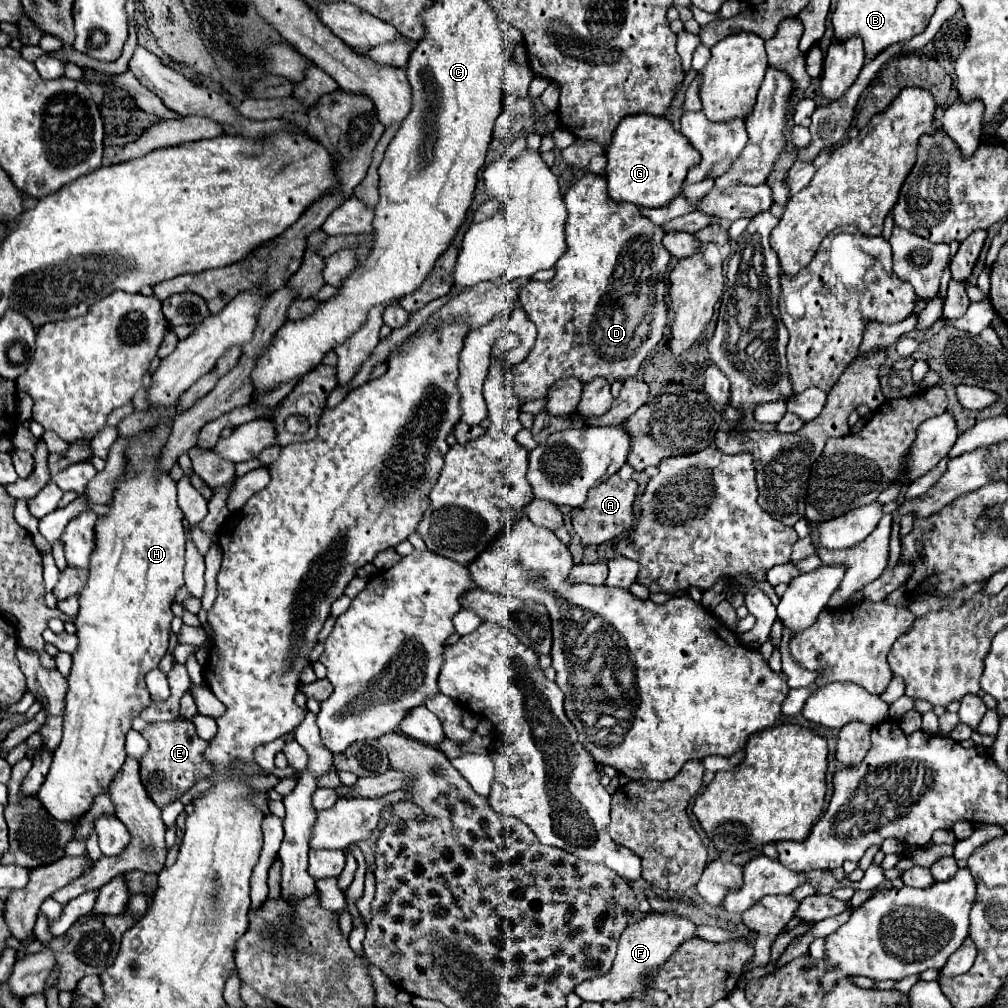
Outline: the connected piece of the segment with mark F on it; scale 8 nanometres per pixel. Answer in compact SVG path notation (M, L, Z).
M650 912L646 918L630 924L622 932L618 940L618 954L610 972L592 980L584 980L584 984L576 986L576 994L586 1002L622 1002L628 998L642 998L648 990L648 984L652 984L656 972L676 950L676 946L694 936L696 924L692 920L682 918L676 912Z

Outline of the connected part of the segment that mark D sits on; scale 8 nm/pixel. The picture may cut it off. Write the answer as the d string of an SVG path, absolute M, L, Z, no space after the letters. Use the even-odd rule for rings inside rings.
M584 174L582 178L578 178L566 192L564 196L564 204L568 208L568 224L566 224L566 240L568 240L568 252L556 262L556 276L550 282L528 282L520 288L520 302L522 308L528 312L528 318L534 320L536 328L538 328L538 338L536 344L532 348L532 354L528 354L528 360L524 360L522 364L510 366L510 370L506 372L506 380L510 384L510 388L516 392L516 396L522 402L530 402L536 398L544 398L548 394L548 390L562 378L570 378L576 376L584 382L590 382L596 376L604 376L608 378L608 382L614 382L618 378L626 380L630 376L634 376L642 364L642 360L652 352L652 348L660 342L662 334L664 334L664 326L668 324L668 306L666 306L666 270L668 264L672 260L672 254L664 248L662 238L664 238L664 230L662 226L652 224L646 216L640 216L640 208L636 208L634 204L616 204L614 200L610 200L608 192L606 192L606 180L600 174Z

